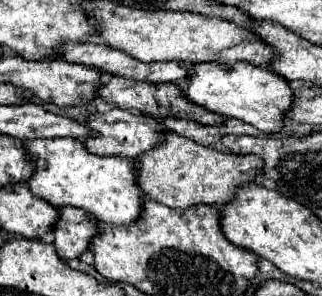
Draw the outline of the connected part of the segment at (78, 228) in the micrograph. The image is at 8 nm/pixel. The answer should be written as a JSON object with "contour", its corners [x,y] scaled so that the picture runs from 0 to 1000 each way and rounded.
{"contour":[[[193,703],[186,743],[168,764],[174,851],[193,872],[248,872],[273,838],[286,804],[304,791],[304,750],[267,709]]]}

